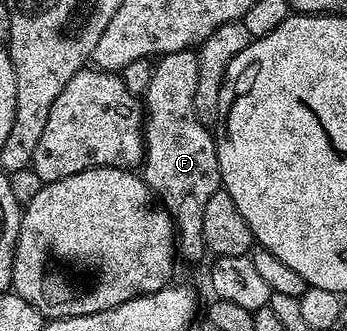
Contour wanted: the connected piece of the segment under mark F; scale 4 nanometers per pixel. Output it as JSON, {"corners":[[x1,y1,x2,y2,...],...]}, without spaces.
{"corners":[[191,48,165,54,154,68,145,95,141,177,175,223,178,253,195,262,205,254,201,232,205,204,213,192,221,189,215,135,208,123,199,119,195,107,199,56]]}

